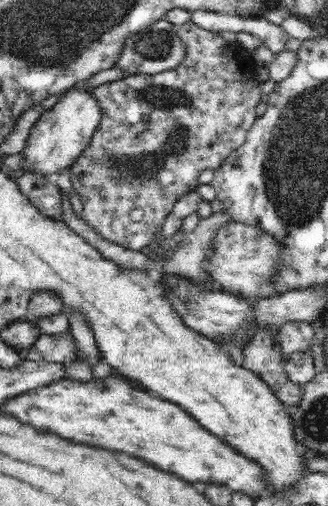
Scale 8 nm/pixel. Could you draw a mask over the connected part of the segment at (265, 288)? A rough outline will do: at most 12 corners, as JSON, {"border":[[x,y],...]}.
{"border":[[228,221],[203,266],[227,292],[276,297],[276,241]]}

